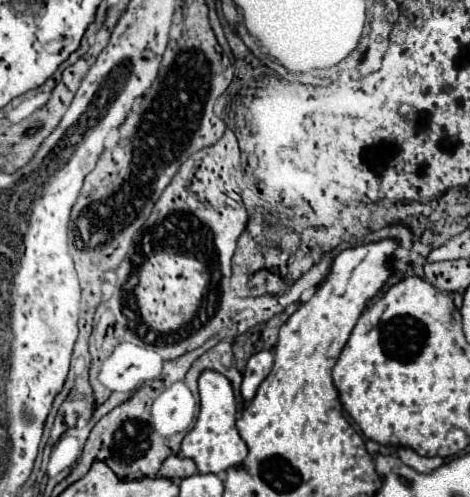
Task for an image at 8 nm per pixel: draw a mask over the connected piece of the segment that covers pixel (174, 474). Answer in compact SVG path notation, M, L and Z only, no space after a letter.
M169 456L159 470L159 476L165 478L185 478L191 474L197 474L195 462L191 458L181 458L181 456Z

